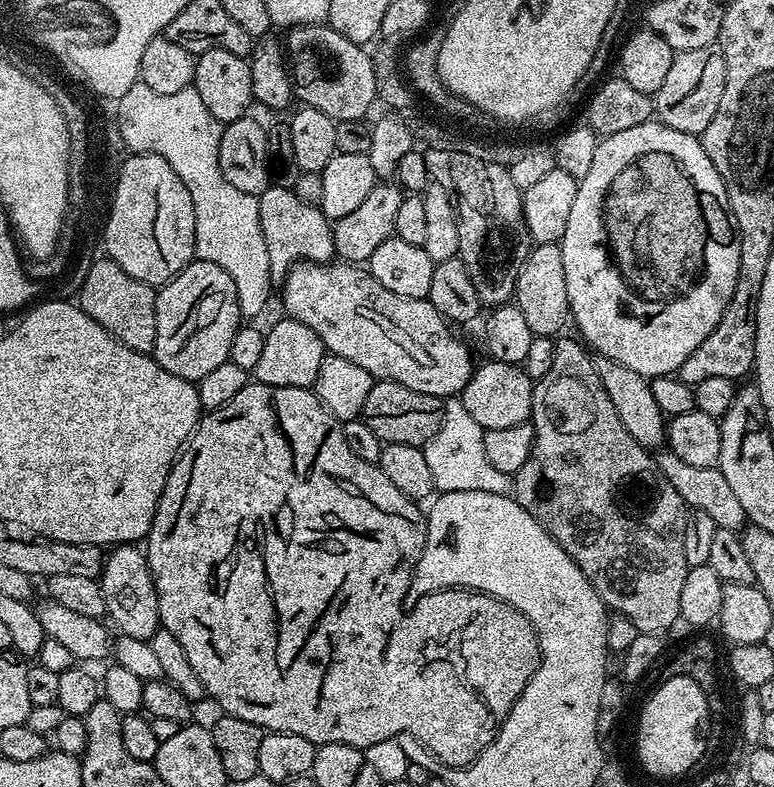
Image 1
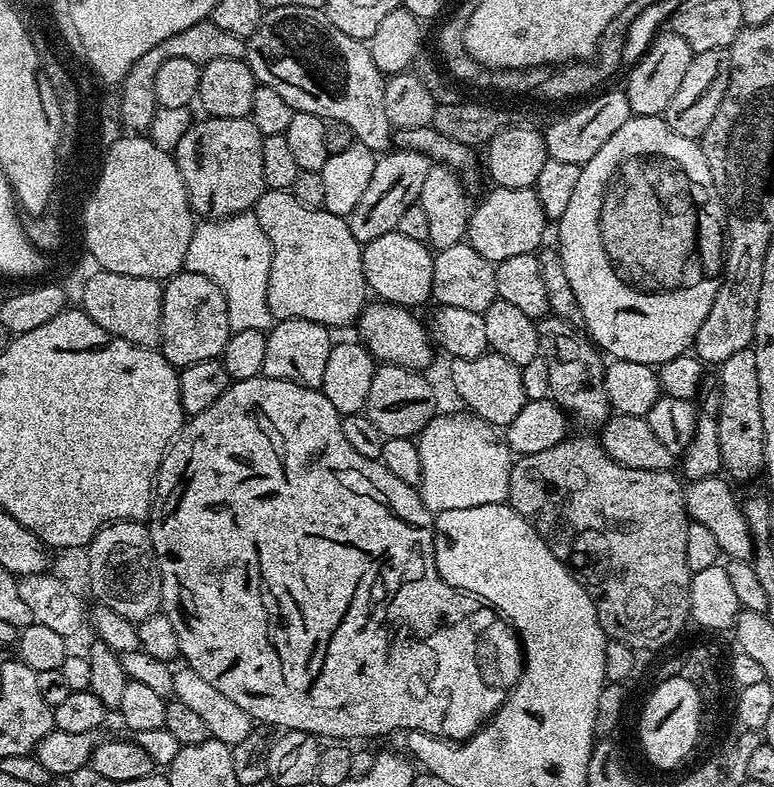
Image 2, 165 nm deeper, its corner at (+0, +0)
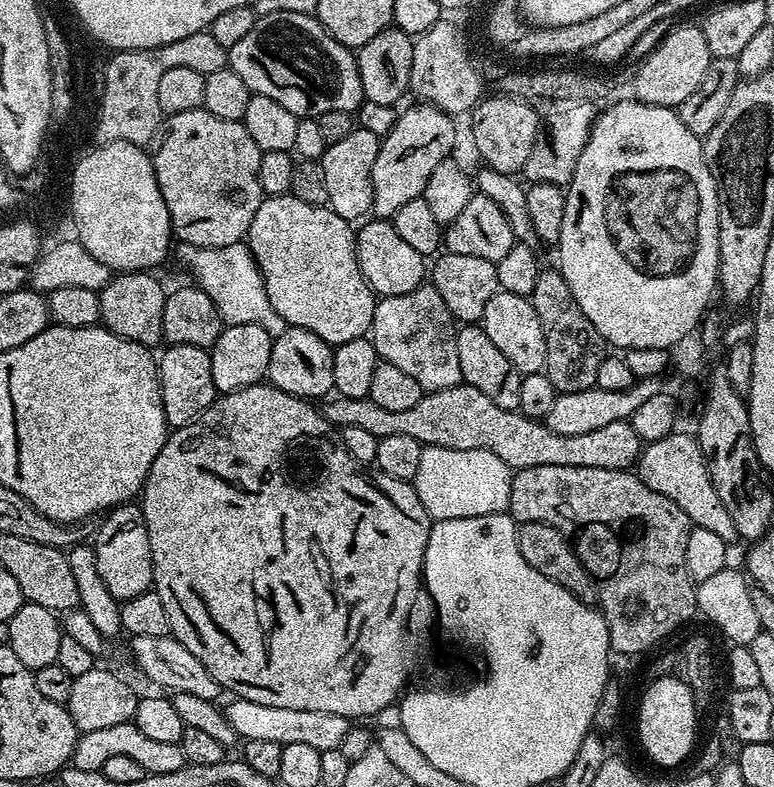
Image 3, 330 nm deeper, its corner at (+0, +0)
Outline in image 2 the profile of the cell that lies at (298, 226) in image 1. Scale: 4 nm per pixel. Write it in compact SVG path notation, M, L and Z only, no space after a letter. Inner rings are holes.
M265 190L258 198L254 209L258 218L258 226L262 226L262 230L266 230L266 238L272 247L272 261L270 262L270 282L268 283L268 305L270 306L270 314L277 321L281 320L309 320L315 324L323 324L329 330L337 330L336 328L344 328L347 324L355 325L360 319L360 313L366 307L366 299L369 295L368 286L364 283L364 271L362 270L362 254L364 249L362 245L354 238L354 234L350 234L350 226L347 219L342 216L330 214L325 208L307 208L302 206L302 202L298 202L291 194L291 191L274 192Z

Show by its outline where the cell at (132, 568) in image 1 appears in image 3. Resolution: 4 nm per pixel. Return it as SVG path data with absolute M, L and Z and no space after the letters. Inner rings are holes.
M129 502L111 509L103 517L104 525L94 539L98 575L106 582L106 590L118 601L138 598L138 594L149 591L152 583L152 551L150 538L144 525L144 509L139 503Z

